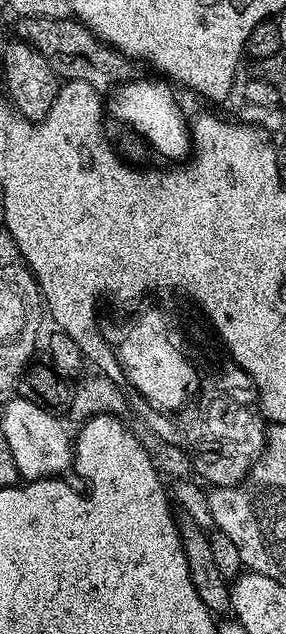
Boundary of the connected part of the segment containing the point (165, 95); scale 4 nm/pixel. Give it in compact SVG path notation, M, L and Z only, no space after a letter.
M139 79L119 82L106 93L105 112L112 118L126 123L140 136L148 141L148 145L162 154L167 161L185 160L190 151L190 135L185 110L179 104L173 86L164 79Z

